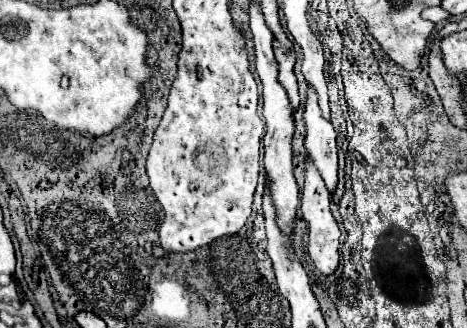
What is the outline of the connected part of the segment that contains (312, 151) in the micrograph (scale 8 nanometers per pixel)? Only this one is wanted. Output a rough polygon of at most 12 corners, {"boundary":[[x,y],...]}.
{"boundary":[[308,85],[306,151],[326,187],[338,181],[336,131]]}

